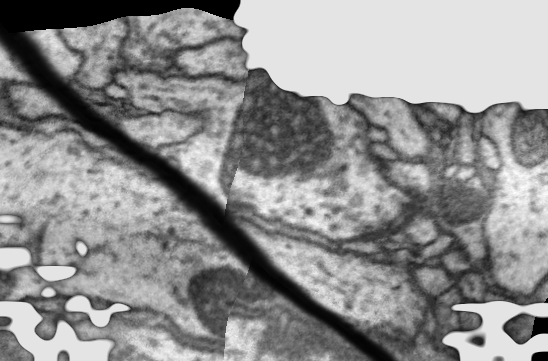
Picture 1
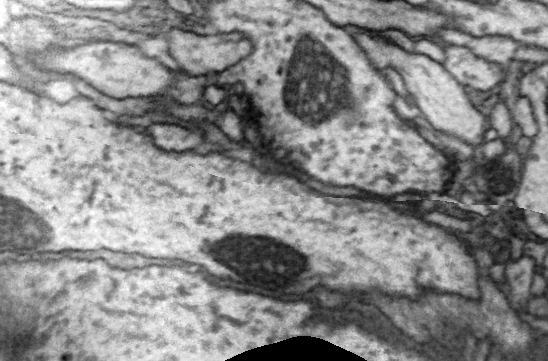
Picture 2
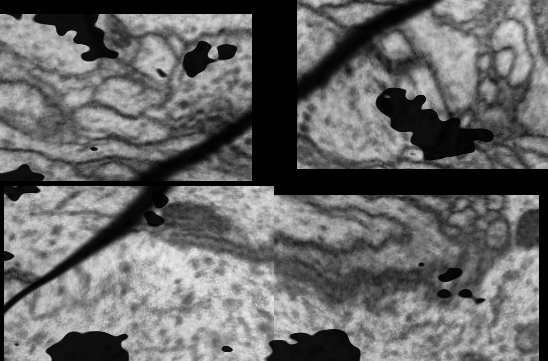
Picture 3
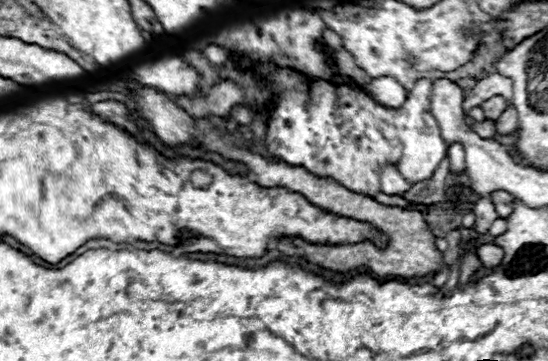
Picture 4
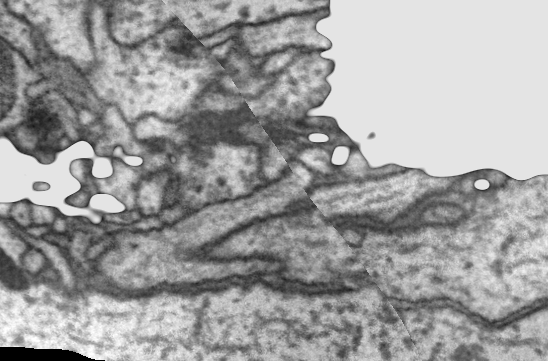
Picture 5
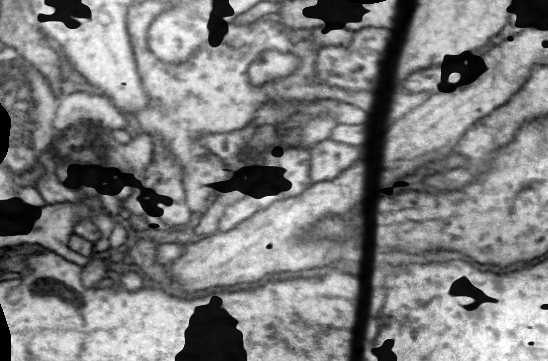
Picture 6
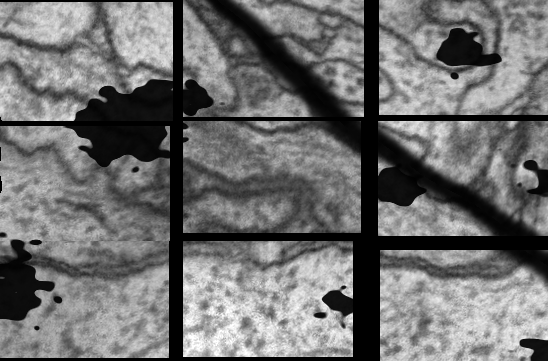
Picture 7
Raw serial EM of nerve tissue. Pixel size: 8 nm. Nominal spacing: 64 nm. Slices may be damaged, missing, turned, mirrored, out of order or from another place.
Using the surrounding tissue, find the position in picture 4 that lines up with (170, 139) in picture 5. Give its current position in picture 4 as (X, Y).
(365, 104)

